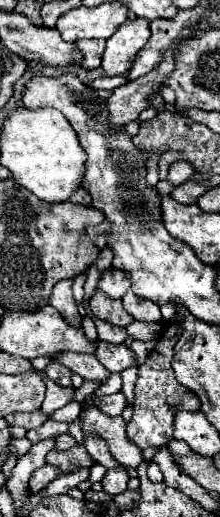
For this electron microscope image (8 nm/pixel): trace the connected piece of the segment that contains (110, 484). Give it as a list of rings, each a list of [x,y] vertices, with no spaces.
[[[116,467],[116,469],[110,469],[106,471],[104,479],[102,479],[102,489],[114,497],[118,493],[124,493],[126,491],[126,483],[128,483],[128,473],[124,467]]]

